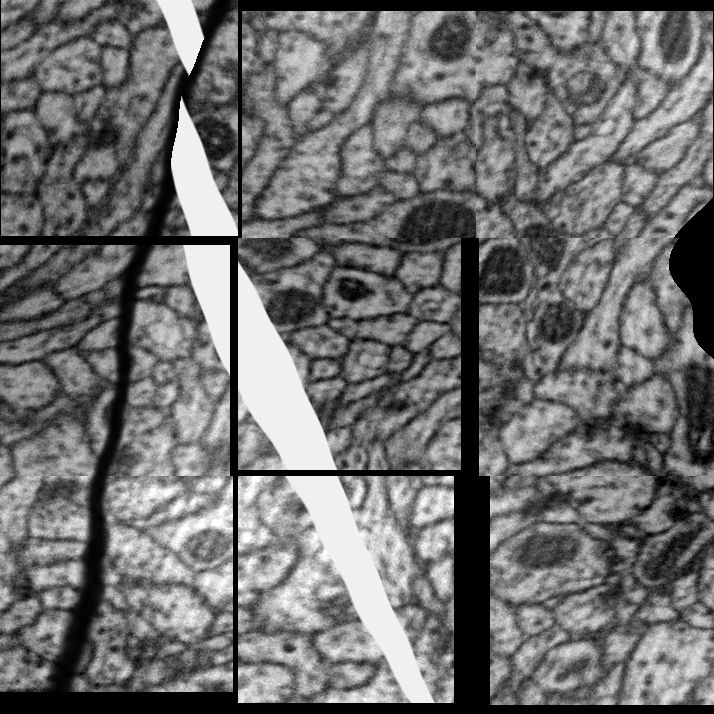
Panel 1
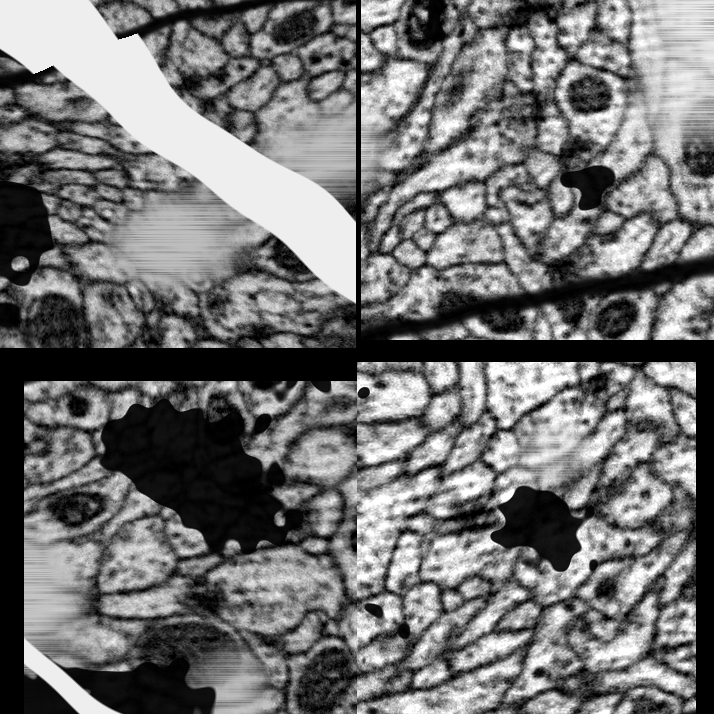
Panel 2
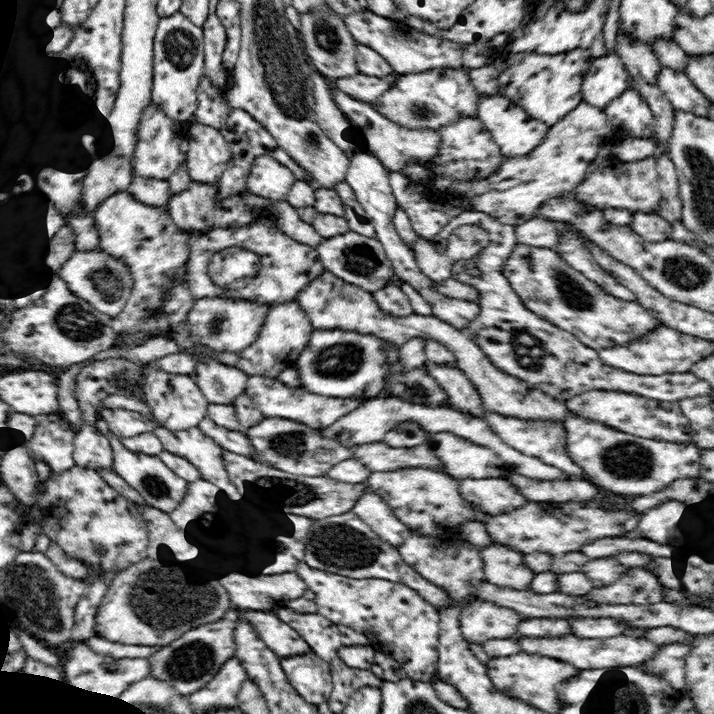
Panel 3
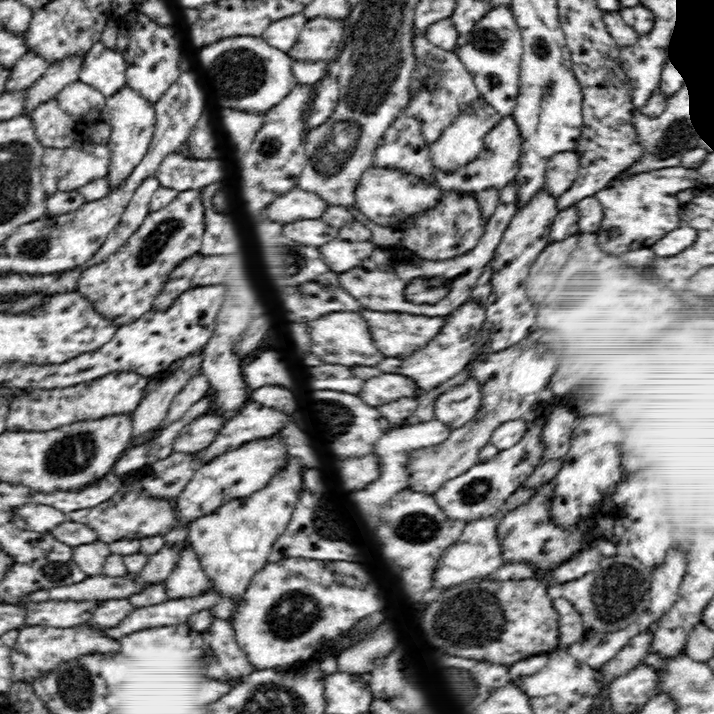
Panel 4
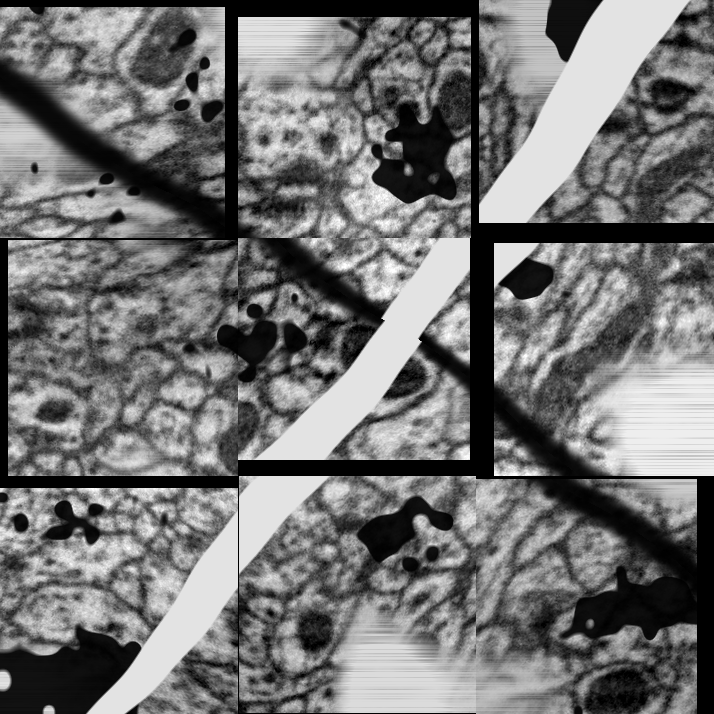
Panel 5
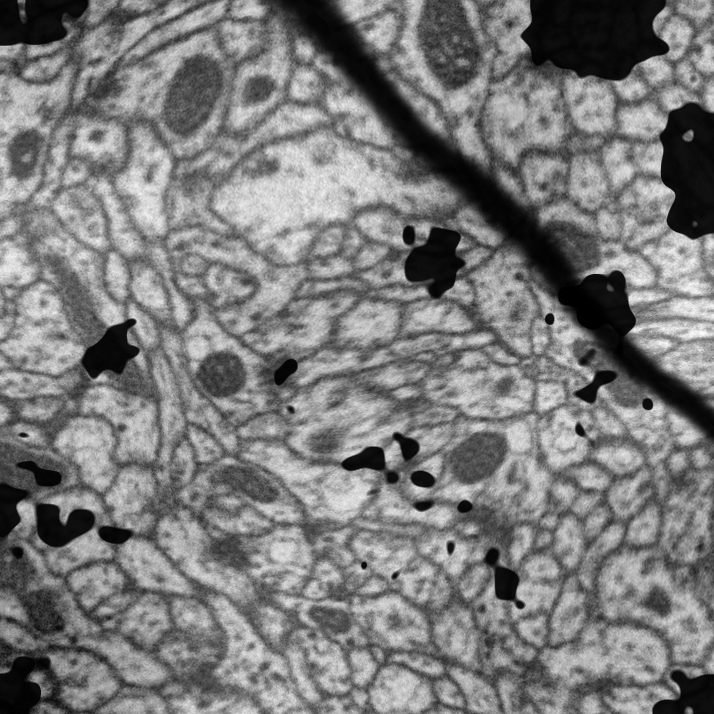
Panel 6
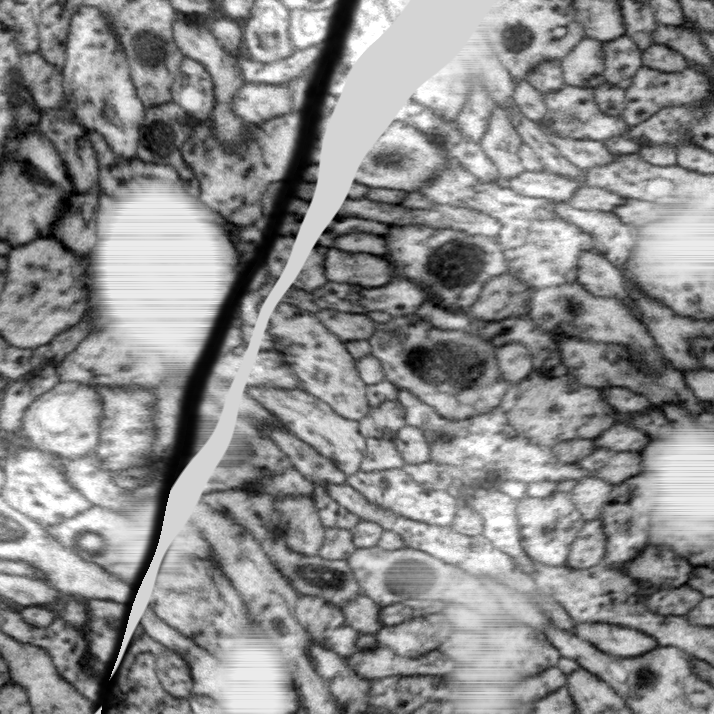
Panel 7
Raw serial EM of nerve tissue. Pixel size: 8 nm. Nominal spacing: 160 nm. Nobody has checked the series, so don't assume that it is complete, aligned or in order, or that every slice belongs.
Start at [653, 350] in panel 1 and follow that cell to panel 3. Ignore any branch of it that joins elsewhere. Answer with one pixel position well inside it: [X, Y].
[31, 393]

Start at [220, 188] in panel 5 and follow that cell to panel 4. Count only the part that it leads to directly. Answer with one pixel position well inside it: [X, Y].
[175, 172]

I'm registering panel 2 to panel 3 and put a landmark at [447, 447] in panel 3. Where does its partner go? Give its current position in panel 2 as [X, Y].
[256, 87]

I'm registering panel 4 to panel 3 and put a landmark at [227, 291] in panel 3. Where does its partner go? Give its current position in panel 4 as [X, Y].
[436, 308]

